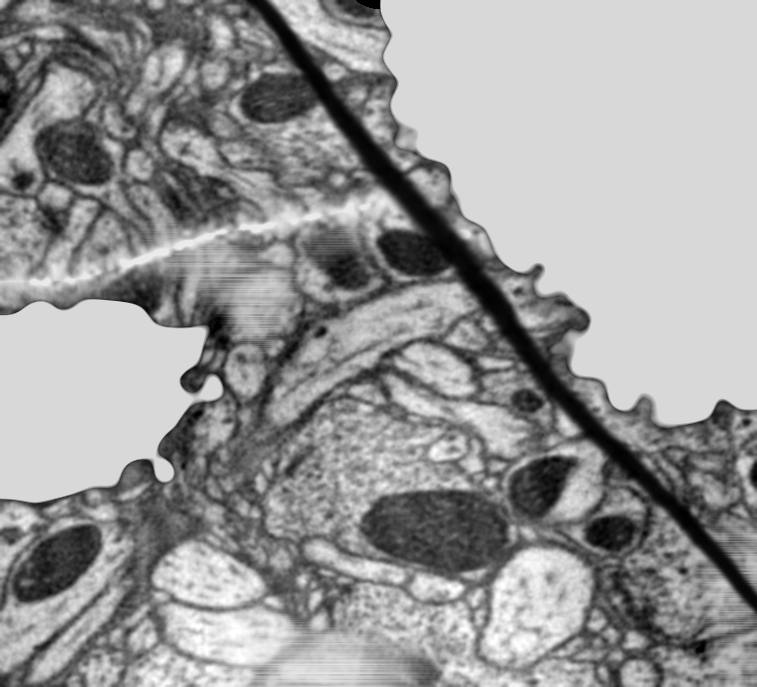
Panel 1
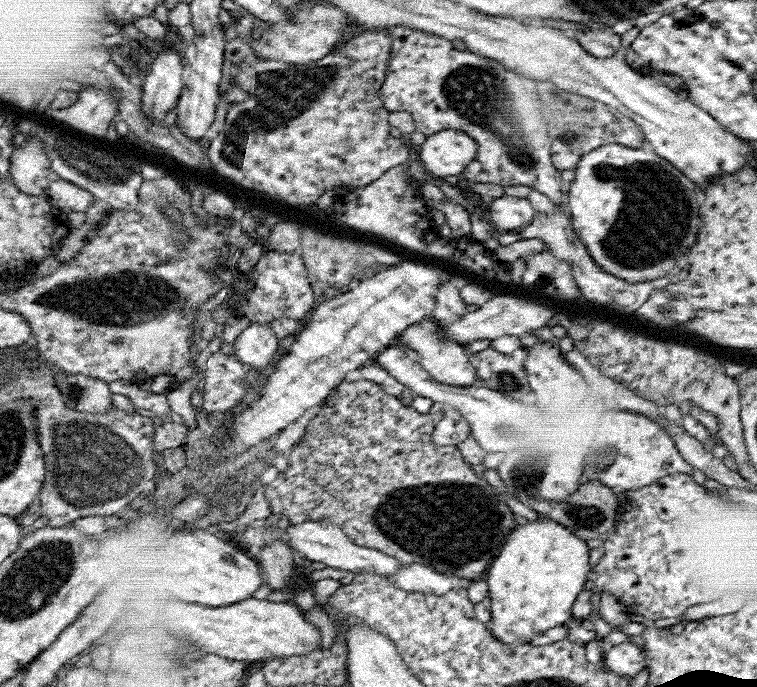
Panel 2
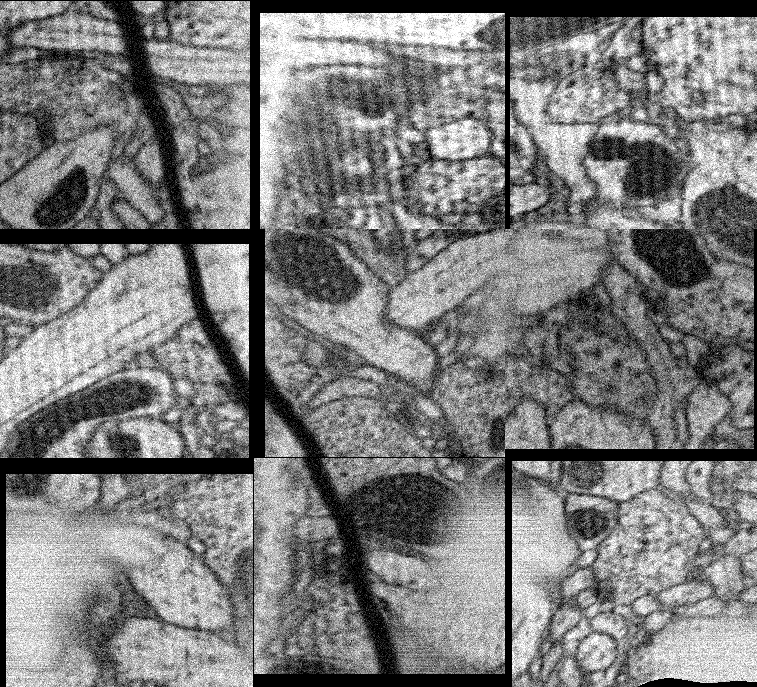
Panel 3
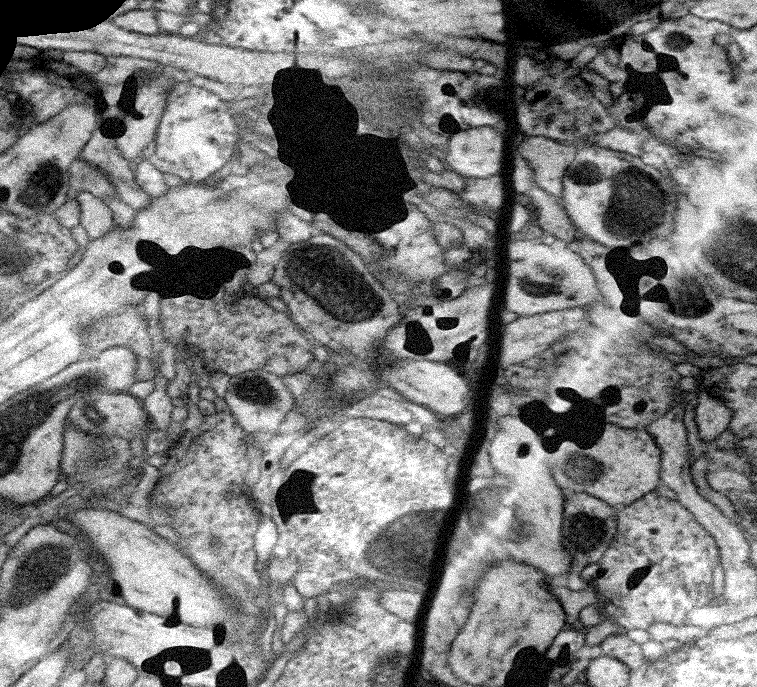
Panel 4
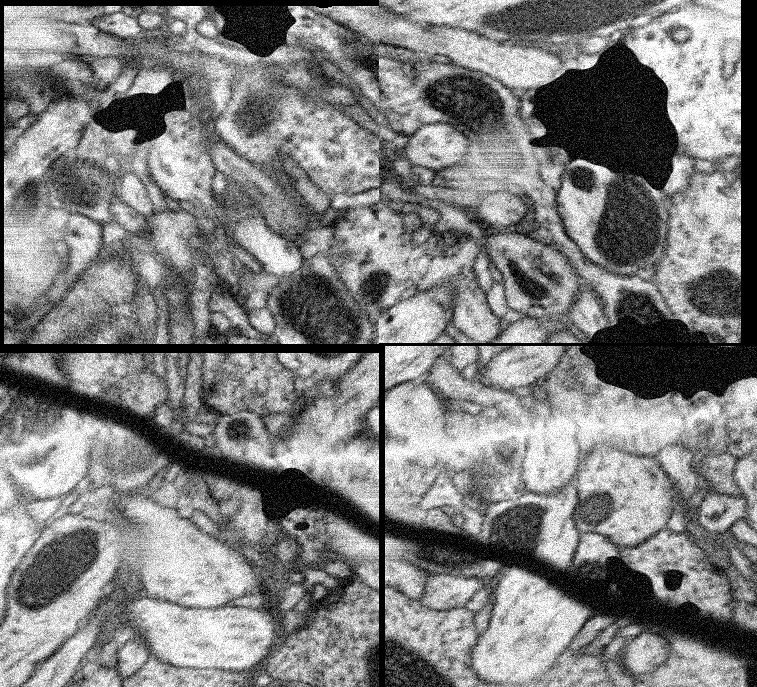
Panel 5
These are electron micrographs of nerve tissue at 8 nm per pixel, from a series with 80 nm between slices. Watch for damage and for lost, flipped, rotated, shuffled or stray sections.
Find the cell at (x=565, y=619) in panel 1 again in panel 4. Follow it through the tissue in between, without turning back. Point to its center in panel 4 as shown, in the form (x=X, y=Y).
(x=515, y=616)

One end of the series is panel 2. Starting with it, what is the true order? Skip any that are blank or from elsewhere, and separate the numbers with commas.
2, 1, 5, 4, 3

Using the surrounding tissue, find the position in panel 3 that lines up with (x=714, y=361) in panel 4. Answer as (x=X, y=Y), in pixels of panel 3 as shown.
(x=708, y=341)

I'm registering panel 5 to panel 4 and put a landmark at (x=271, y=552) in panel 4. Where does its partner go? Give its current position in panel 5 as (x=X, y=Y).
(x=283, y=524)

